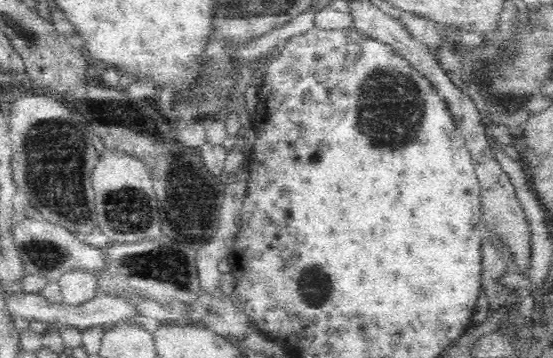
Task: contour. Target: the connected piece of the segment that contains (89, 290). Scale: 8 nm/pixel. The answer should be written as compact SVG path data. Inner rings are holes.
M68 271L58 279L61 287L63 303L67 305L82 305L98 295L97 280L85 271Z

